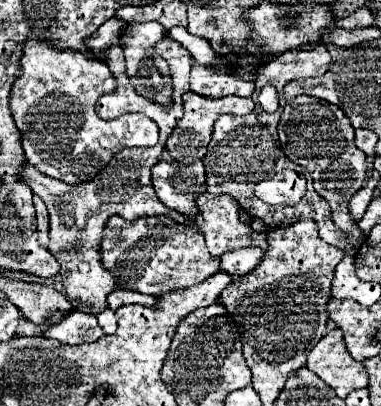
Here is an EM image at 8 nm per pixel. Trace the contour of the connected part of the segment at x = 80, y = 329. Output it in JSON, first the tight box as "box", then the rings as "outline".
{"box":[44,310,102,344],"outline":[[[72,310],[62,322],[52,324],[44,330],[46,338],[58,340],[62,344],[84,344],[84,342],[94,342],[102,336],[102,328],[96,322],[94,314],[86,314],[86,312],[78,312]]]}

